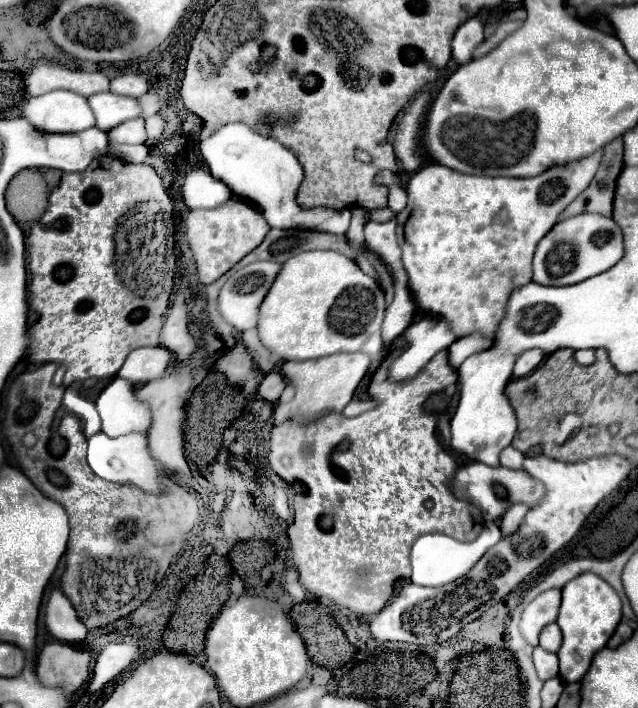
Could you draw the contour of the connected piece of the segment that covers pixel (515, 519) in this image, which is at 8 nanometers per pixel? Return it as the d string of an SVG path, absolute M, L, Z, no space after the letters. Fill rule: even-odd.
M522 503L512 505L512 507L504 513L504 517L502 517L502 521L500 521L500 529L502 529L502 533L510 533L510 531L514 533L514 531L518 529L520 521L524 519L526 511L528 511L528 507L524 507Z

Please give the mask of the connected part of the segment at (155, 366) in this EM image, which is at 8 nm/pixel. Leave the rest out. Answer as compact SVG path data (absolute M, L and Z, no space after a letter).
M140 347L134 349L128 359L124 361L122 369L118 371L118 377L128 379L136 385L144 385L148 381L154 381L162 377L168 369L172 355L166 347Z

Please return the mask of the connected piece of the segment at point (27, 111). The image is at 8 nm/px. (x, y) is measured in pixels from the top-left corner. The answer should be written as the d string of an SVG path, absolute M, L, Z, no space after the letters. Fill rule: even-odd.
M50 91L24 105L24 117L46 133L76 133L96 127L88 99L72 91Z

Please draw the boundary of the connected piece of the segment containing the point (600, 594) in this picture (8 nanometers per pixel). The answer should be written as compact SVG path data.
M582 573L562 589L562 607L558 615L558 625L562 629L564 643L558 651L558 659L560 659L560 677L566 683L576 683L588 673L594 655L606 647L620 619L622 619L622 601L618 593L596 573Z

